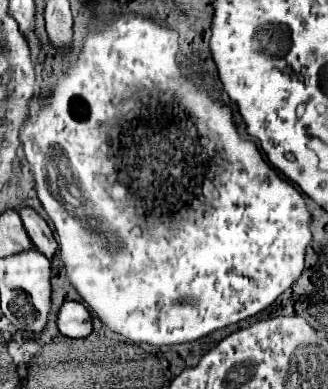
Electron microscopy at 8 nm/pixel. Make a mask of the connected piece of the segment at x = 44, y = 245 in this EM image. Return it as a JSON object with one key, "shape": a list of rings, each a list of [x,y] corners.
{"shape":[[[22,207],[18,213],[22,217],[22,223],[24,223],[34,247],[40,249],[40,253],[44,253],[52,261],[52,257],[54,257],[54,253],[58,249],[58,243],[56,243],[56,239],[52,235],[48,223],[36,211],[32,211],[30,207]]]}

